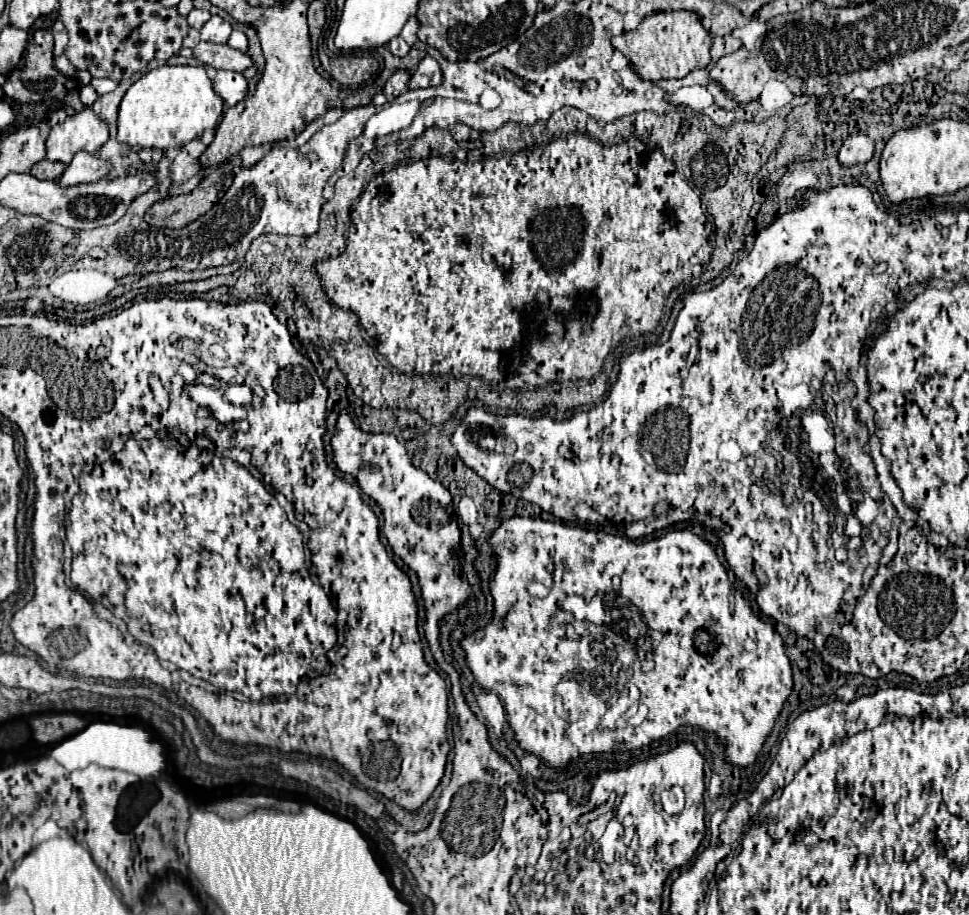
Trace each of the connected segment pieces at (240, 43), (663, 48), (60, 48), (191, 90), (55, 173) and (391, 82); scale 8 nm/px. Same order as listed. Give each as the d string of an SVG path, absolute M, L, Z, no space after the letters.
M233 31L227 43L229 43L233 49L241 51L241 53L245 53L245 51L247 51L247 37L245 37L241 31Z
M693 11L651 13L641 21L637 29L611 37L611 43L629 59L637 75L645 81L681 79L693 69L707 67L711 61L711 55L709 55L711 35L709 31L703 29L699 17Z
M55 21L55 25L51 27L51 31L53 31L53 39L55 39L55 47L53 47L53 55L55 57L59 57L59 55L63 55L63 51L65 51L65 45L67 45L67 37L65 37L65 27L61 25L61 21Z
M157 67L135 81L121 105L117 121L117 141L131 147L167 149L181 147L203 135L205 129L213 129L219 123L223 109L221 97L213 91L211 79L205 67Z
M43 159L43 161L39 161L39 163L35 163L31 167L31 175L37 177L37 179L51 179L51 181L55 181L63 173L63 169L65 169L65 165Z
M397 71L395 75L391 75L387 79L387 83L383 85L383 95L391 101L395 99L399 93L405 91L405 81L409 81L409 73L407 71Z

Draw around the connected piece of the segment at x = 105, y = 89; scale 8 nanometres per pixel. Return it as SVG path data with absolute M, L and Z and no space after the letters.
M103 77L103 79L91 79L91 87L93 87L99 95L105 95L105 93L111 93L111 91L117 87L117 83L111 81L111 79L107 79L107 77Z

